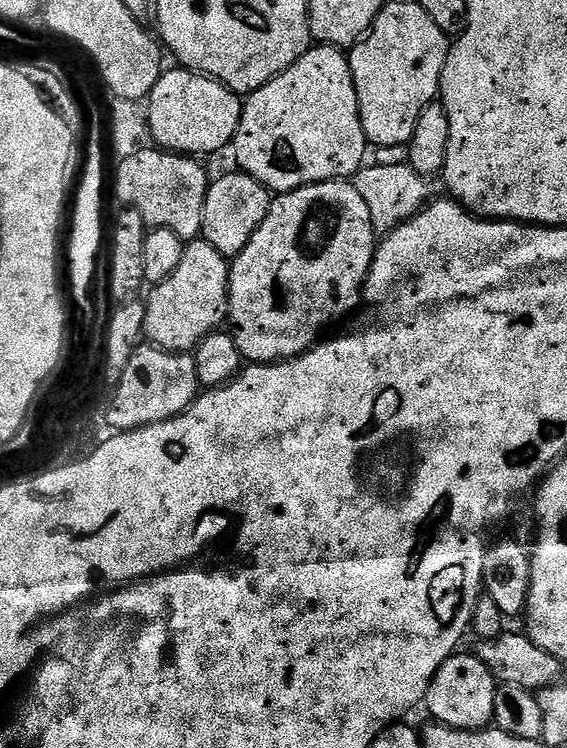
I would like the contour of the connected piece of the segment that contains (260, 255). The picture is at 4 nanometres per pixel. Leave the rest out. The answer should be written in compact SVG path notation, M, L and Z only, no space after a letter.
M327 180L317 184L307 184L296 188L293 192L279 193L273 199L262 226L258 226L254 238L250 238L250 242L246 242L246 250L242 250L235 256L228 270L228 320L232 337L241 357L254 364L274 364L277 360L289 360L295 356L301 356L327 333L324 331L331 324L338 323L343 316L348 316L356 307L361 307L364 284L368 281L368 272L372 269L372 259L376 253L377 243L378 235L374 226L371 225L369 207L366 206L365 198L358 194L358 190L355 189L352 182Z

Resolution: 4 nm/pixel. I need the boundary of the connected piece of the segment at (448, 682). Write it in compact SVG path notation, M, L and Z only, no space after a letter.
M457 654L446 658L446 662L438 666L438 674L434 674L422 704L423 707L428 707L428 712L432 715L429 717L435 723L463 732L479 732L493 723L494 694L497 687L497 680L476 654Z

